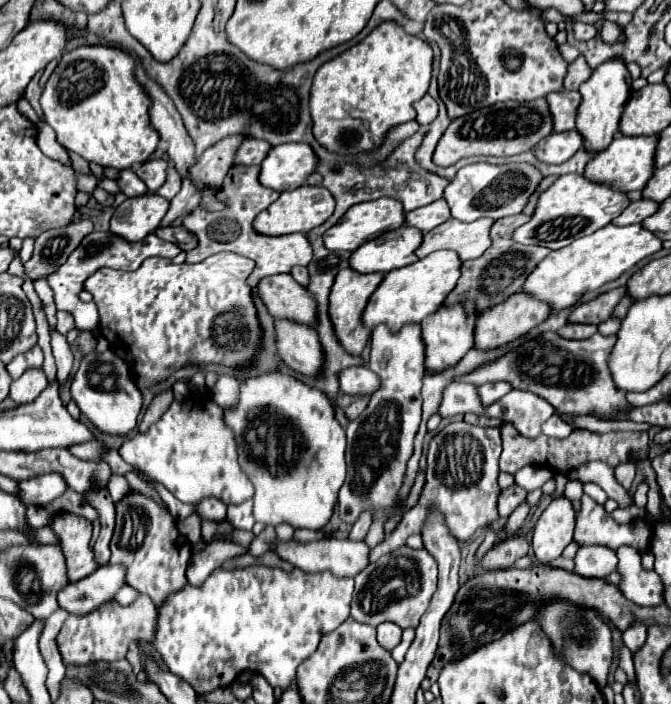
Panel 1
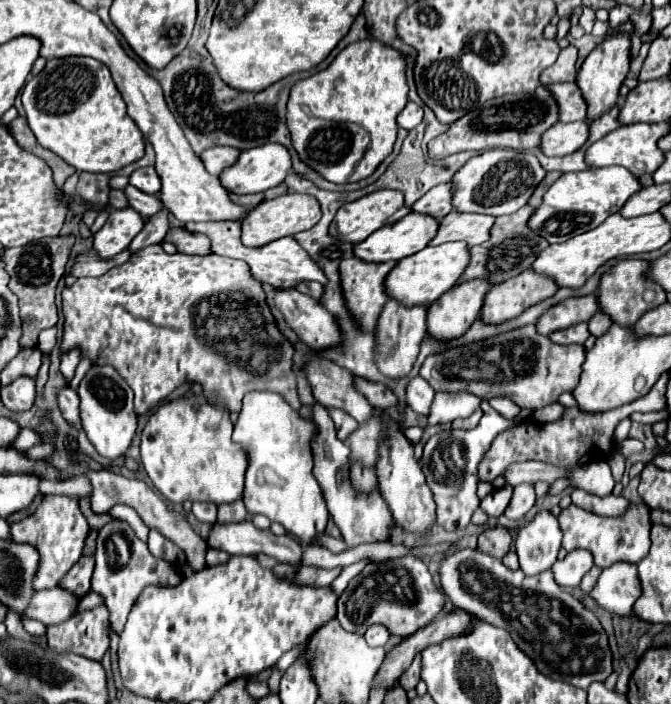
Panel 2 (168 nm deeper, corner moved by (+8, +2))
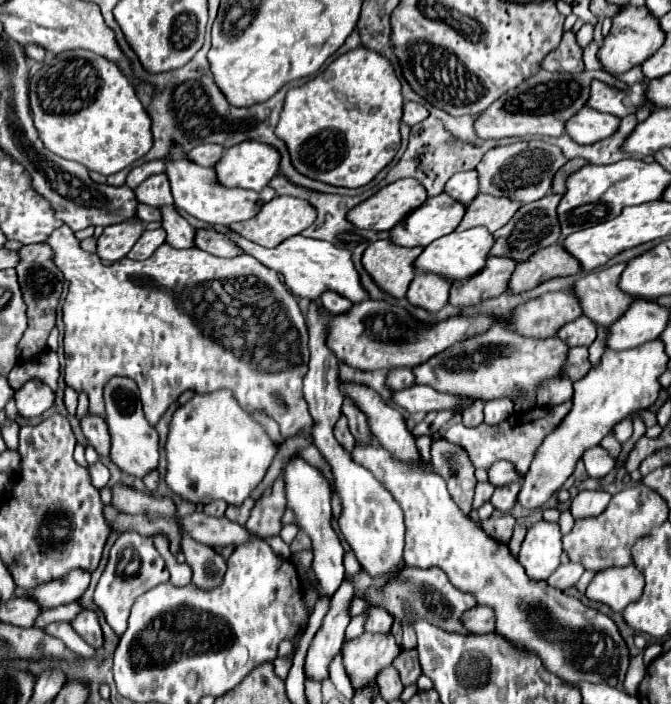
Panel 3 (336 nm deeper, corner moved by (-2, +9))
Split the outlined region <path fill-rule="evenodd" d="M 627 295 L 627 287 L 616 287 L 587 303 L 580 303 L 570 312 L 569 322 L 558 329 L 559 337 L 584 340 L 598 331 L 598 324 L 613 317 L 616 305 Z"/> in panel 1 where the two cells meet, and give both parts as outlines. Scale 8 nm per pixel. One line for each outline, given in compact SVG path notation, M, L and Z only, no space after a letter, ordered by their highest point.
M616 287L611 291L600 294L587 303L580 303L570 312L569 322L593 323L598 326L613 317L616 305L627 295L627 287Z
M568 322L568 324L558 329L558 335L569 340L584 340L592 337L597 331L598 326L593 323Z

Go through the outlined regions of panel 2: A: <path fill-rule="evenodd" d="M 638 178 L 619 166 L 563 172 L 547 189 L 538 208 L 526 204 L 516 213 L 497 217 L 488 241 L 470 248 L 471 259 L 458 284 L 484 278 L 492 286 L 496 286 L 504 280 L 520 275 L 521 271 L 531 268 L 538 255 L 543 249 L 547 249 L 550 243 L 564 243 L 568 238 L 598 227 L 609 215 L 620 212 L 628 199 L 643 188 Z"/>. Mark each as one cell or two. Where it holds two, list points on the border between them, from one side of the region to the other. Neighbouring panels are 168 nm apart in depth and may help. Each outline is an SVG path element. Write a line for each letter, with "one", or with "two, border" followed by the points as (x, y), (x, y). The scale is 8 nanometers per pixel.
A: two, border (536, 208), (527, 220), (527, 224), (549, 243)

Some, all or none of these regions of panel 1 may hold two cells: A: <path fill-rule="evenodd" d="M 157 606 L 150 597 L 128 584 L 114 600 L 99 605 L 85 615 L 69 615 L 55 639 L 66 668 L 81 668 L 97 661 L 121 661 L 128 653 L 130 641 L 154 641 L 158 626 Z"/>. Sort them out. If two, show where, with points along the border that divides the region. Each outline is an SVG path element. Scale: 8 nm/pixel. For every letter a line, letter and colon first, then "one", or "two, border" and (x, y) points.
A: two, border (140, 593), (127, 605), (122, 605), (112, 600)

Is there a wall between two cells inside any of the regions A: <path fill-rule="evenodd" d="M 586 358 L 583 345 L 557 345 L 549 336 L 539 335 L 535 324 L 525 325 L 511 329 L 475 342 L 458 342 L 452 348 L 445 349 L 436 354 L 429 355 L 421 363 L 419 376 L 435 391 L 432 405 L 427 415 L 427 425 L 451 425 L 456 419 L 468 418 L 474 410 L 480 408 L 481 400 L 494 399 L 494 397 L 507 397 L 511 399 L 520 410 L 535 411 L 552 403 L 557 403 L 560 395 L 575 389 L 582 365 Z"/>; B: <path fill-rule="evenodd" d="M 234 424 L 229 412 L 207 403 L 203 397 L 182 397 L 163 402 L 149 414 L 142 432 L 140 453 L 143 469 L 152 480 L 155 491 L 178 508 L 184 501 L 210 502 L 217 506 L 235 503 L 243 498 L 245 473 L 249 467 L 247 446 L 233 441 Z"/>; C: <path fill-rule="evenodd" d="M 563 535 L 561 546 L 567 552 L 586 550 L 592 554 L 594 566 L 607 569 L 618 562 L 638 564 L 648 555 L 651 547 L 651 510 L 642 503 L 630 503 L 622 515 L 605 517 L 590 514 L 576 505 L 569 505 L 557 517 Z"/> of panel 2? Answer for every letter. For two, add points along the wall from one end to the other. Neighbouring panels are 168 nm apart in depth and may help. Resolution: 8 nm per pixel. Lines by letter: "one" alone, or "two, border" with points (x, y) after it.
A: two, border (435, 392), (464, 391), (474, 394), (480, 400)
B: one
C: one

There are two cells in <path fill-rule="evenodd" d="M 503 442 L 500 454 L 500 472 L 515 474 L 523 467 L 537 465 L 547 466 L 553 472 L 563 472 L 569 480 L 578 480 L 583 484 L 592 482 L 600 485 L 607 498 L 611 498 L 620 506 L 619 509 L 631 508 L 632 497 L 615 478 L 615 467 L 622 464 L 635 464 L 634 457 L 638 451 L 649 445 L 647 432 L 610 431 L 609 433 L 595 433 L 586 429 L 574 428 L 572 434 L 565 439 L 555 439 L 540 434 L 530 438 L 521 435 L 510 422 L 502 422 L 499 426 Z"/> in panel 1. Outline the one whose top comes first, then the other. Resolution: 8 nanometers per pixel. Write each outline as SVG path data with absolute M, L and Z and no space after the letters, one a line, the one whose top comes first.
M502 422L499 426L503 442L503 451L500 454L500 472L515 474L523 467L537 465L547 466L553 472L567 472L576 469L591 461L600 461L615 470L622 464L635 464L634 457L638 451L649 445L647 432L610 431L609 433L595 433L586 429L574 428L572 434L565 439L555 439L540 434L530 438L521 435L510 422Z
M591 461L576 469L570 469L564 473L569 480L578 480L583 484L592 482L600 485L607 498L611 498L620 506L619 509L631 508L632 497L628 490L624 489L615 478L614 470L600 461Z

